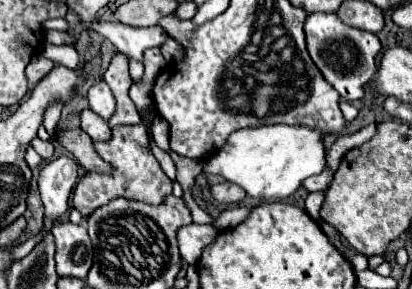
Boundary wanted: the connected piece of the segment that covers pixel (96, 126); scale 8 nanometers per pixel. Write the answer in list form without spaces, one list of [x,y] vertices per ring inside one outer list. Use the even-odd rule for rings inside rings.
[[[84,109],[82,111],[82,129],[94,139],[94,141],[108,141],[112,131],[108,127],[108,123],[96,115],[92,109]]]

